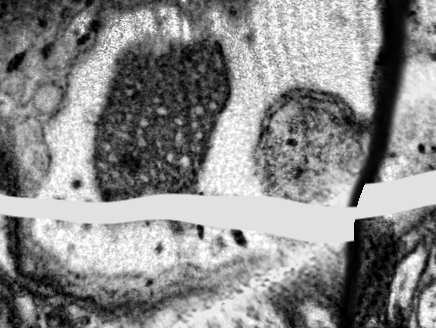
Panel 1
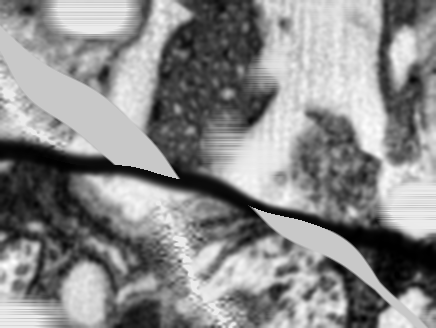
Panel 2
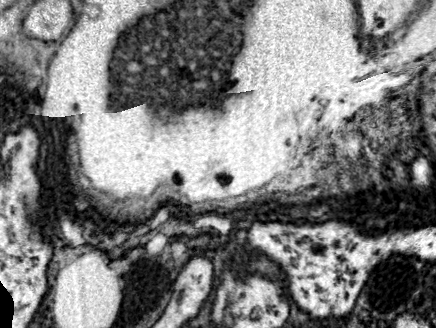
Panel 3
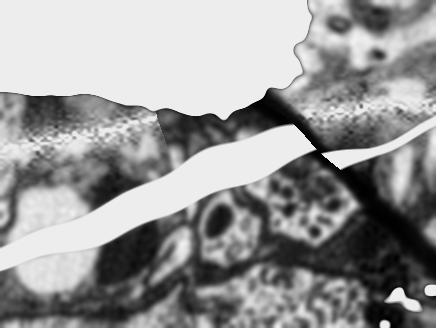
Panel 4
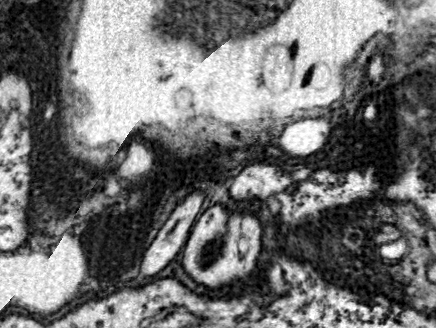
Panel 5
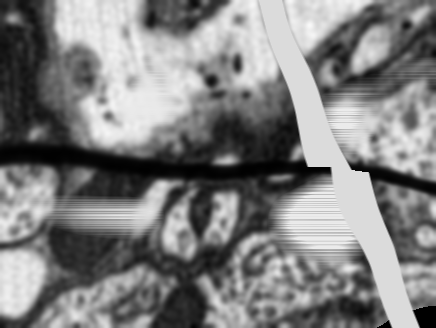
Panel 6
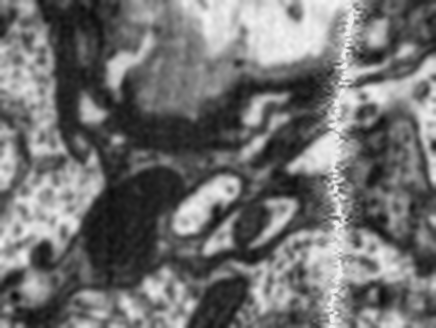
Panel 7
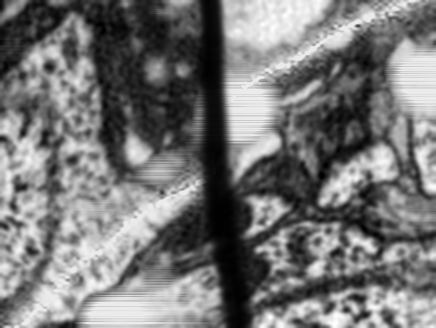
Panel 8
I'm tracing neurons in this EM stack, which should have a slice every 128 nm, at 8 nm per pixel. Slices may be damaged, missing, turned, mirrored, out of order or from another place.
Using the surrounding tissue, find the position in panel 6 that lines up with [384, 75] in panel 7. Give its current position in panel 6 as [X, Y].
[376, 92]

